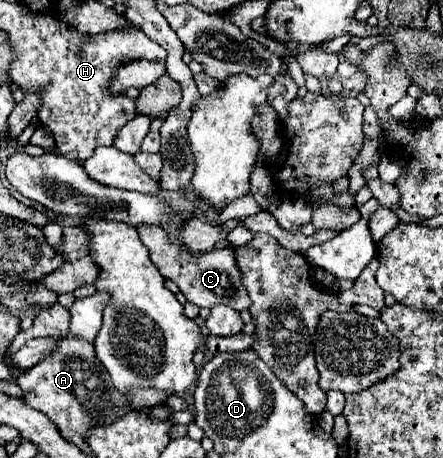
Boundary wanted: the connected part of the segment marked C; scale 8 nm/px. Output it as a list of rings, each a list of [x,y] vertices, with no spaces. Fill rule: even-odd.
[[[139,224],[137,232],[141,236],[141,242],[149,248],[151,260],[153,264],[159,268],[159,272],[165,278],[171,278],[181,292],[185,294],[185,298],[201,308],[213,308],[217,304],[227,304],[233,310],[241,312],[247,310],[251,306],[251,298],[241,282],[241,274],[237,268],[237,260],[233,256],[231,248],[223,248],[223,250],[213,250],[209,254],[191,254],[187,252],[181,244],[171,242],[167,238],[167,234],[159,228],[159,226],[149,226],[149,224]]]

